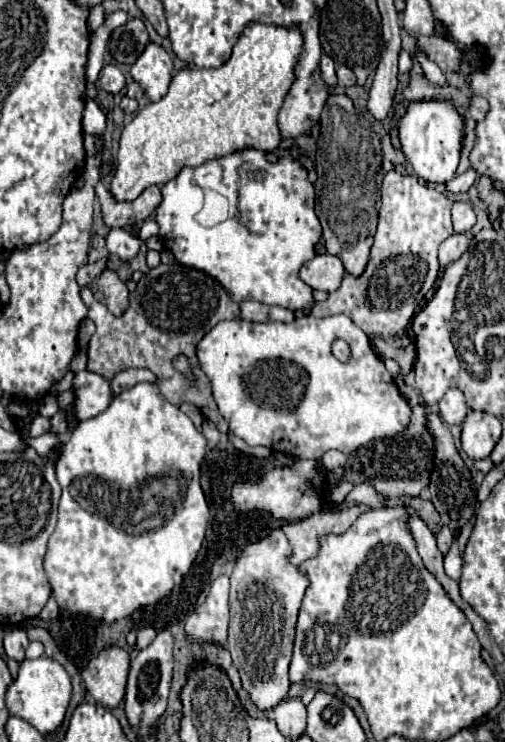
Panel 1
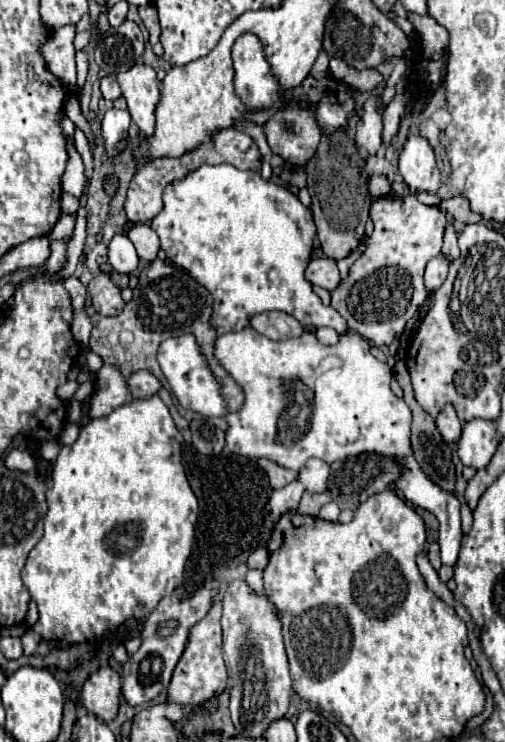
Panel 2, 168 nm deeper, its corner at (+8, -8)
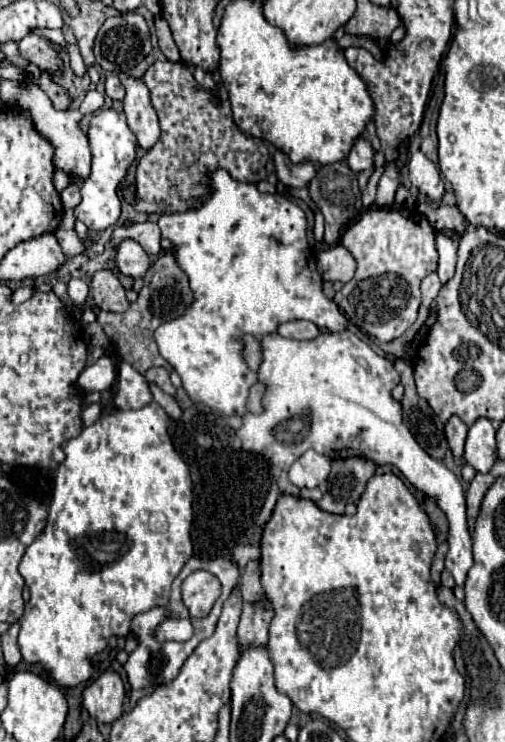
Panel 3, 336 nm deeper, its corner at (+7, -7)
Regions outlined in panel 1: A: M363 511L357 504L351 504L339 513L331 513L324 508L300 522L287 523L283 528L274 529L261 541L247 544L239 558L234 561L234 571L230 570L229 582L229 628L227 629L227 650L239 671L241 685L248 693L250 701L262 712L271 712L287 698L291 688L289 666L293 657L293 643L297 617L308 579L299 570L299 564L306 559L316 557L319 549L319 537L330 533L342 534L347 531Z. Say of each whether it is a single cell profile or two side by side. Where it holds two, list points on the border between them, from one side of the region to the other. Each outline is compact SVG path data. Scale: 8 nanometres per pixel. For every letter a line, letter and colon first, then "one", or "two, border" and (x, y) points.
A: two, border (283, 528), (282, 530), (291, 548), (291, 553), (287, 557), (298, 566)

